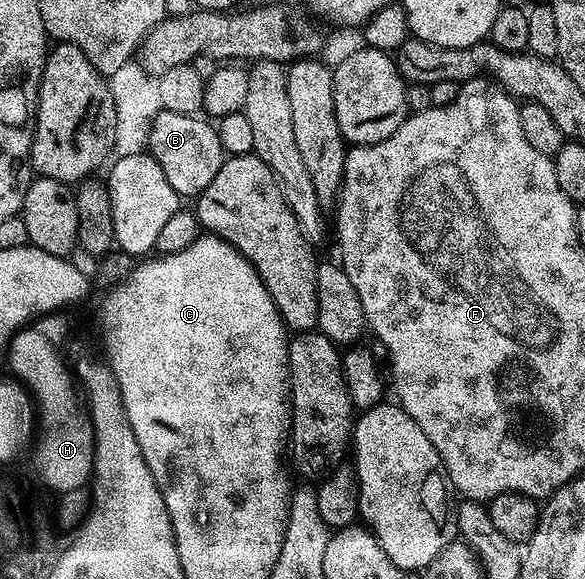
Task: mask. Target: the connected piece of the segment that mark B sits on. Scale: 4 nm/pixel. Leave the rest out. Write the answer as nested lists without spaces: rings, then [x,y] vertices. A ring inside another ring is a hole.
[[[162,110],[153,120],[148,134],[146,151],[157,162],[157,166],[161,166],[165,178],[169,178],[169,186],[173,186],[173,190],[181,198],[198,198],[205,186],[213,182],[225,159],[216,125],[206,119],[199,119],[198,115],[186,116]]]

